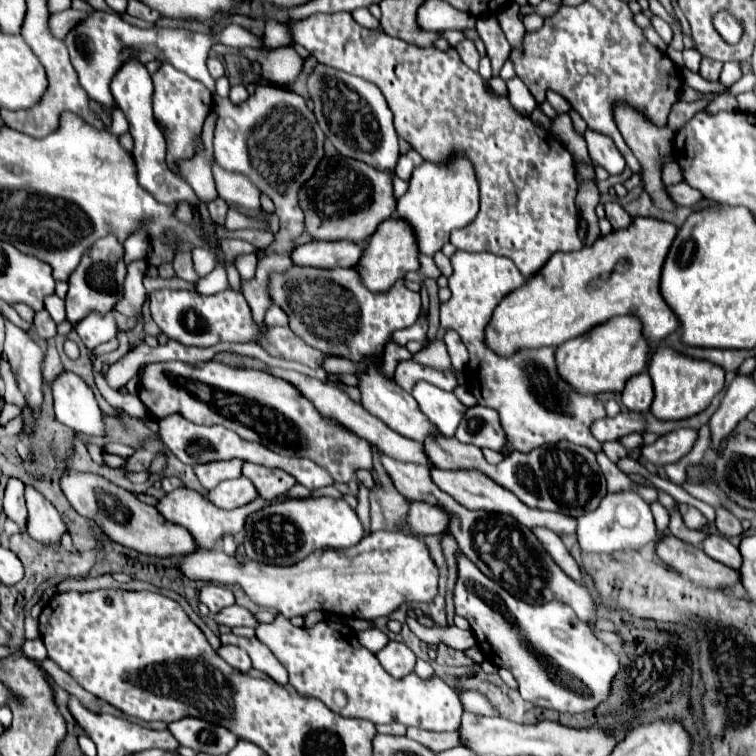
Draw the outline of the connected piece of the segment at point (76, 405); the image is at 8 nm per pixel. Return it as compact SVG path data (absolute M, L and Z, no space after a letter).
M62 372L52 382L56 418L72 428L78 436L104 436L104 416L86 382L72 374Z

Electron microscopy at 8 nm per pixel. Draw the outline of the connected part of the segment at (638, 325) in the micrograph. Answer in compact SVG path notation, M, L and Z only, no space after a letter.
M616 316L564 342L556 352L556 364L558 374L580 394L622 392L630 376L646 370L650 352L652 346L644 336L642 322L636 316Z

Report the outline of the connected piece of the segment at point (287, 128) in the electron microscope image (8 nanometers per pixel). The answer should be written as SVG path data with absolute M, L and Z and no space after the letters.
M268 84L256 86L256 92L238 106L228 98L216 96L214 110L218 112L214 162L228 172L248 176L250 182L274 202L282 230L276 234L276 242L268 250L292 250L292 240L304 232L304 212L298 204L300 186L312 178L320 158L324 158L326 134L320 130L314 112L308 110L302 96Z

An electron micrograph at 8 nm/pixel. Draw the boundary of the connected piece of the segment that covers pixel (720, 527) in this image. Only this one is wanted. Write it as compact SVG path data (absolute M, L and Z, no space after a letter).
M718 508L716 510L716 530L724 536L724 538L732 538L732 536L742 536L744 530L740 526L740 520L734 518L728 510L724 508Z

